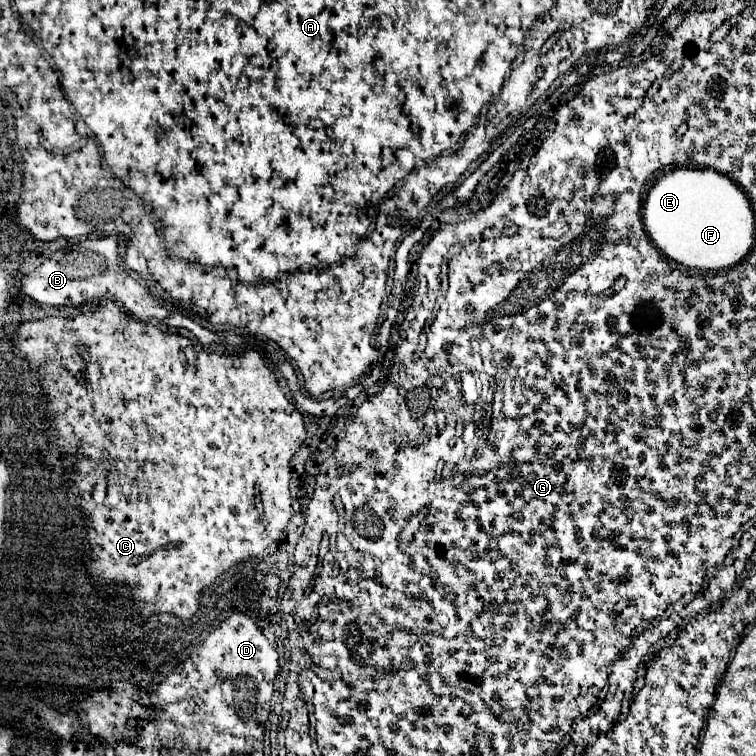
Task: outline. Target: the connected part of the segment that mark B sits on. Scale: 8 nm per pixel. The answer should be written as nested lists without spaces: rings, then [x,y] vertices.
[[[106,236],[96,240],[82,240],[66,250],[58,250],[52,258],[44,260],[32,274],[22,278],[22,292],[40,304],[50,306],[82,306],[98,300],[112,300],[126,308],[138,320],[150,320],[156,310],[154,300],[146,294],[124,268],[118,270],[118,236]]]

